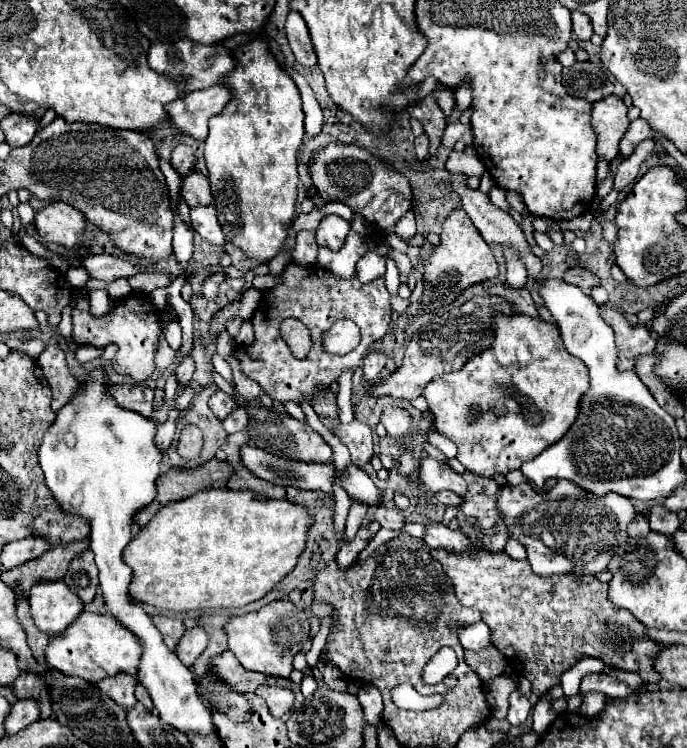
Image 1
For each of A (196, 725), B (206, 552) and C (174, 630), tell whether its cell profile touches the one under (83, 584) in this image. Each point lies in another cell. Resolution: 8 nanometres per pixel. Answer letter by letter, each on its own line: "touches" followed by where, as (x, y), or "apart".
A: touches (95, 564)
B: apart
C: apart

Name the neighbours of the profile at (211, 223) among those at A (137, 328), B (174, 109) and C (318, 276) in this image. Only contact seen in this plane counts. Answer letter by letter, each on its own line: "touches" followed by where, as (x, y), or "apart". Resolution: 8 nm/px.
A: apart
B: apart
C: apart

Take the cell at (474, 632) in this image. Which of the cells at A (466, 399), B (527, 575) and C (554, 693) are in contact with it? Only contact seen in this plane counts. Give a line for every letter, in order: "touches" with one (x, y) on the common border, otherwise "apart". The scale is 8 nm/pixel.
A: apart
B: touches (489, 631)
C: apart

